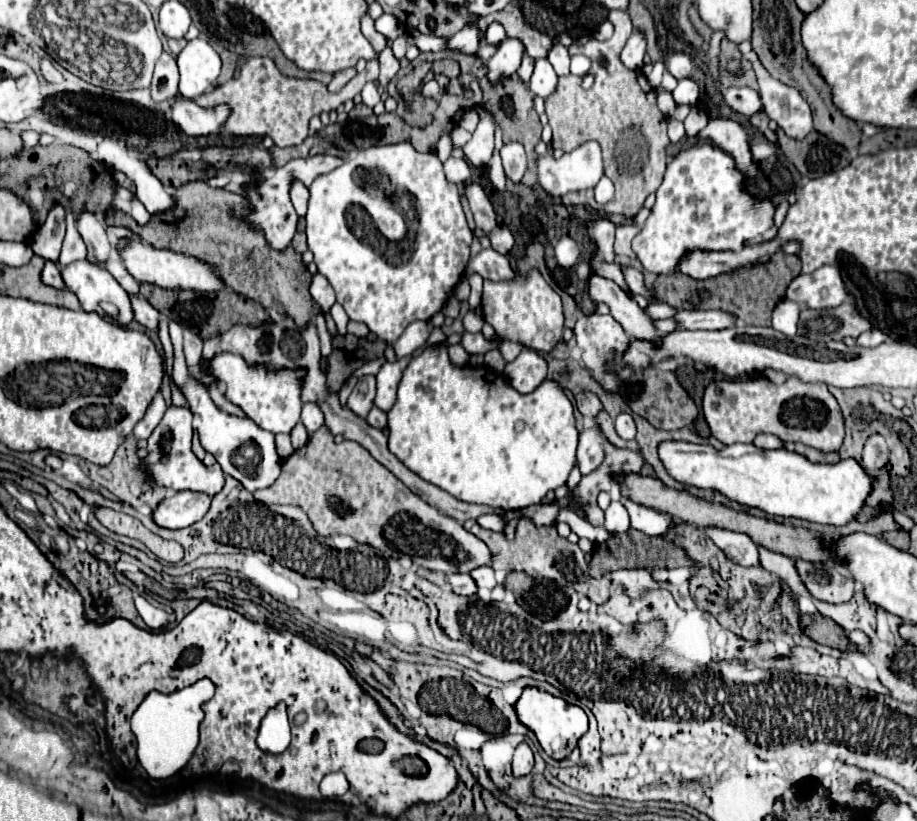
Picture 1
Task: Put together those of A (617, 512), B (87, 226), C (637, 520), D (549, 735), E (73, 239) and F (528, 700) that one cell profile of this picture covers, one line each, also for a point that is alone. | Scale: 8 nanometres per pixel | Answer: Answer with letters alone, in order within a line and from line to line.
A
B
C
D F
E

